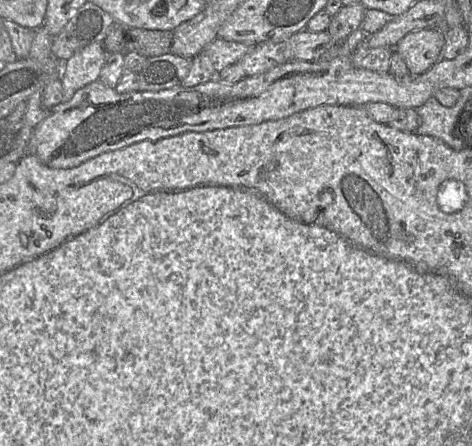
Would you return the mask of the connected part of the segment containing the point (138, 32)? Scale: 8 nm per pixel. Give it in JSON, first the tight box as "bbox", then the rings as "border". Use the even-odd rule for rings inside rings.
{"bbox":[122,28,172,57],"border":[[[131,28],[126,31],[126,45],[122,53],[137,52],[145,57],[171,52],[172,31]]]}

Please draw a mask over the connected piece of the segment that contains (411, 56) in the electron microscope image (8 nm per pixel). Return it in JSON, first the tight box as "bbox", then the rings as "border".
{"bbox":[392,28,445,74],"border":[[[436,28],[415,30],[392,48],[401,55],[411,74],[421,74],[440,60],[445,34]]]}

